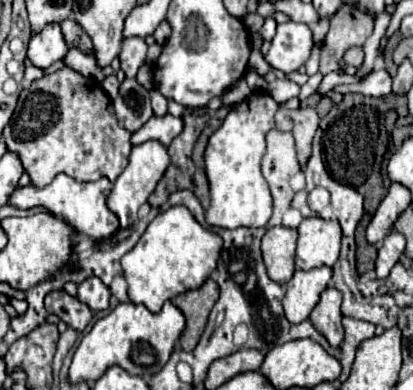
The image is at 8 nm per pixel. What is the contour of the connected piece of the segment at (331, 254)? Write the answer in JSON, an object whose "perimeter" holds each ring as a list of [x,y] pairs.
{"perimeter":[[[319,216],[305,218],[299,226],[295,264],[301,270],[333,266],[339,258],[341,226]]]}

